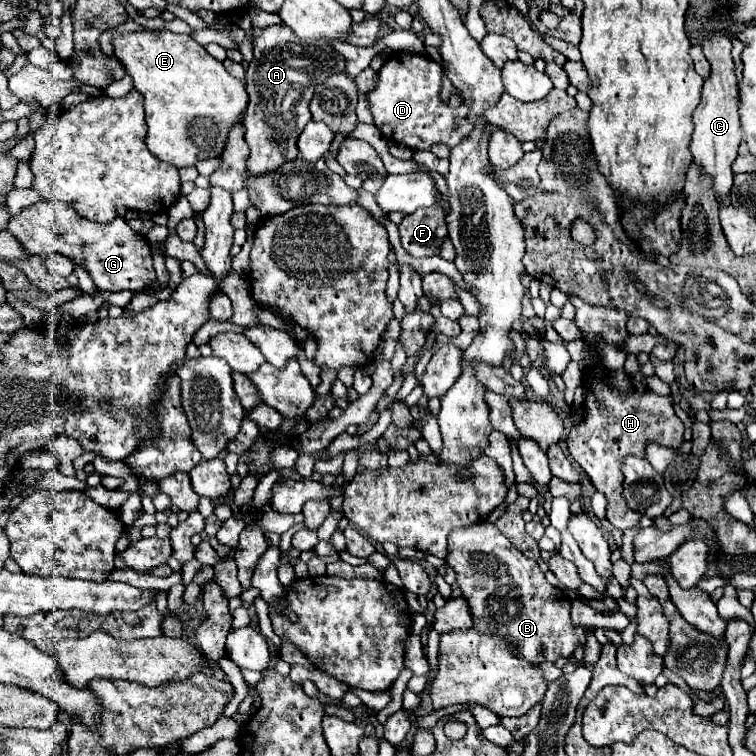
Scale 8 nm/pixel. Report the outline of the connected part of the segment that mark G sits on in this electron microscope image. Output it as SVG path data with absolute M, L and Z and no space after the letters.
M40 200L32 206L26 206L18 216L10 218L8 232L12 232L24 246L28 254L48 256L54 252L64 254L74 264L82 264L82 268L92 276L92 282L98 290L130 290L138 292L148 282L156 280L151 247L146 237L136 234L128 220L118 216L110 224L98 224L78 216L68 204L58 200Z

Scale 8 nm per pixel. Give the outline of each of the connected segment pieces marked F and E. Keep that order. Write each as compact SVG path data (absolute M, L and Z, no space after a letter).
M436 206L418 208L416 212L404 216L398 228L404 250L416 258L440 254L442 244L448 238L446 212Z
M132 32L132 34L114 34L114 56L124 64L126 72L134 80L134 88L144 96L144 110L146 110L146 146L148 150L158 156L160 160L184 168L196 166L200 160L220 158L226 144L228 132L234 124L240 124L244 118L244 108L248 104L248 94L244 82L230 76L220 60L210 56L206 48L202 48L196 40L188 34L174 34L174 32Z

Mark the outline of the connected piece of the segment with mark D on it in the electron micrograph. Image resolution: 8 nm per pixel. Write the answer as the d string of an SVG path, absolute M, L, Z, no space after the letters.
M398 54L386 60L378 72L376 88L368 94L370 112L374 116L374 126L386 140L408 146L410 150L430 150L434 144L442 142L446 146L456 146L468 132L472 124L468 121L468 106L448 108L440 102L440 80L442 66L420 54Z

